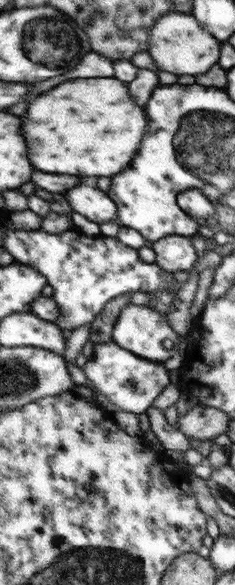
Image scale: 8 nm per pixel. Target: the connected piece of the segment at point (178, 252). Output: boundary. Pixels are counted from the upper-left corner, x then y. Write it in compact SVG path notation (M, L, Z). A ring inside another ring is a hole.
M189 236L163 237L152 242L151 249L155 253L154 264L174 275L179 271L190 271L197 260Z

